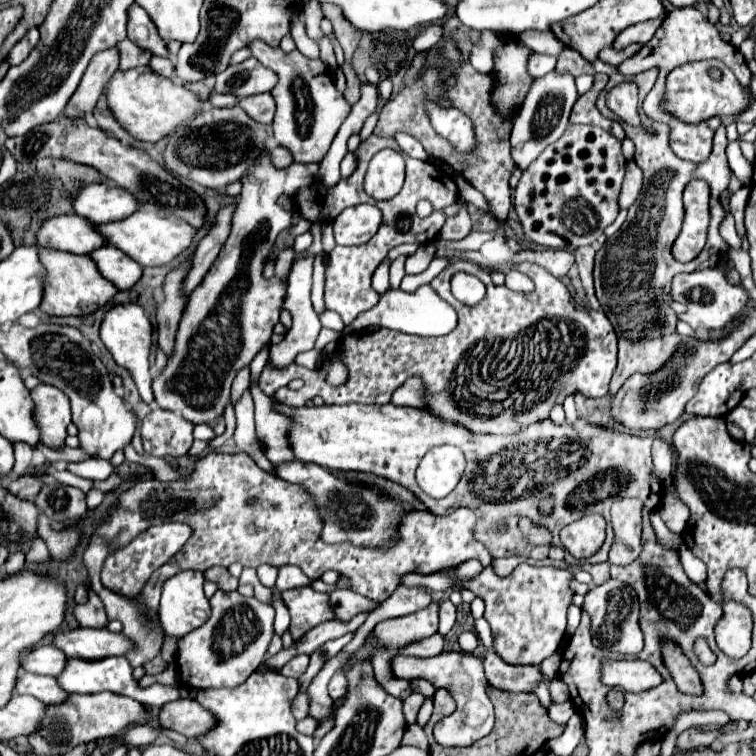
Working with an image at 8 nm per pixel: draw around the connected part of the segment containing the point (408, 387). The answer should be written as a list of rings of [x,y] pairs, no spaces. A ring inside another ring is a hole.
[[[412,377],[408,379],[400,389],[396,389],[392,403],[394,405],[406,405],[406,407],[422,407],[424,405],[424,389],[422,389],[422,381]]]

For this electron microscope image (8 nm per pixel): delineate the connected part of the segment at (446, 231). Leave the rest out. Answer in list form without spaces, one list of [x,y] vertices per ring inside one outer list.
[[[462,207],[456,217],[444,221],[438,239],[444,239],[444,241],[460,241],[460,239],[464,239],[470,231],[472,231],[472,221],[470,221],[470,217],[468,217],[468,209]]]

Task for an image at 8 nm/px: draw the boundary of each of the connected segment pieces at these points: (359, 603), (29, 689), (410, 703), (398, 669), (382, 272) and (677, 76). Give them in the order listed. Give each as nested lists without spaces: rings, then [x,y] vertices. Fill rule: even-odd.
[[[340,589],[340,591],[334,591],[330,595],[330,605],[336,613],[336,619],[340,621],[348,621],[352,619],[354,615],[358,615],[360,612],[372,612],[380,603],[378,601],[372,601],[364,595],[358,595],[358,593],[352,593],[348,589]]]
[[[22,673],[22,675],[18,675],[14,693],[36,697],[38,701],[44,701],[48,705],[66,701],[66,697],[68,697],[68,693],[58,687],[54,677],[36,675],[36,673]]]
[[[410,693],[410,697],[406,697],[404,701],[402,701],[402,705],[404,705],[404,719],[406,719],[406,723],[416,723],[416,715],[418,715],[418,709],[420,709],[420,705],[424,703],[424,695],[422,693]]]
[[[444,651],[436,657],[422,659],[422,657],[408,657],[408,655],[396,655],[392,659],[392,675],[396,679],[426,679],[430,681],[436,689],[448,689],[448,693],[456,701],[456,711],[448,715],[448,719],[442,719],[434,727],[434,739],[444,745],[444,747],[468,747],[476,743],[478,739],[486,737],[492,727],[494,727],[494,707],[486,695],[488,681],[484,677],[484,667],[482,659],[468,655],[468,653],[458,653],[458,651]]]
[[[384,259],[378,269],[374,271],[374,277],[372,277],[372,287],[382,295],[390,289],[390,279],[388,279],[388,267],[390,267],[390,259]]]
[[[708,59],[708,61],[696,61],[690,65],[682,65],[676,67],[668,77],[666,77],[666,93],[664,93],[664,101],[662,101],[662,109],[666,113],[670,113],[672,117],[684,121],[684,123],[692,123],[698,125],[700,121],[708,121],[710,117],[736,117],[736,113],[744,111],[752,101],[752,93],[744,91],[738,83],[738,79],[734,77],[734,73],[720,61],[716,59]],[[710,69],[720,69],[722,77],[720,79],[712,79],[710,77]]]

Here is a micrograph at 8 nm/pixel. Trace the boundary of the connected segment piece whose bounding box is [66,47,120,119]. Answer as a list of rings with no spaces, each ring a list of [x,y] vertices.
[[[116,47],[112,49],[104,49],[104,53],[96,53],[96,57],[92,57],[76,93],[72,95],[70,105],[76,105],[78,109],[68,109],[66,115],[70,119],[83,118],[84,115],[92,113],[98,97],[104,91],[104,85],[108,83],[110,75],[118,69],[118,53]]]

